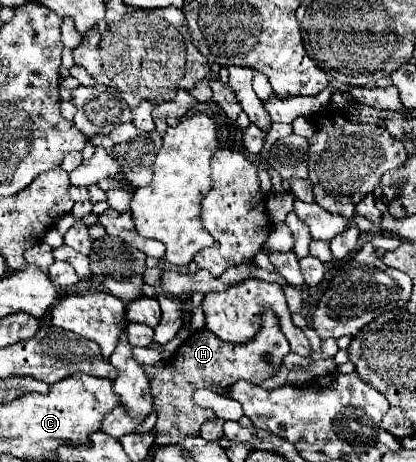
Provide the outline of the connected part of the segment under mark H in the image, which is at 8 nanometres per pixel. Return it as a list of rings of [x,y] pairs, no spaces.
[[[265,310],[261,314],[261,324],[249,342],[243,344],[231,344],[231,342],[221,342],[215,334],[211,334],[207,328],[191,332],[191,336],[181,344],[181,348],[175,352],[175,356],[163,366],[155,368],[145,366],[146,374],[151,378],[151,394],[153,394],[153,404],[157,410],[157,424],[153,432],[157,434],[157,444],[177,444],[185,440],[187,436],[197,436],[203,420],[199,420],[199,408],[193,400],[191,394],[197,388],[209,388],[217,394],[227,396],[227,388],[235,384],[237,380],[249,380],[255,384],[261,384],[273,370],[279,368],[279,362],[289,354],[289,342],[283,336],[279,328],[279,318],[275,316],[273,310]]]

